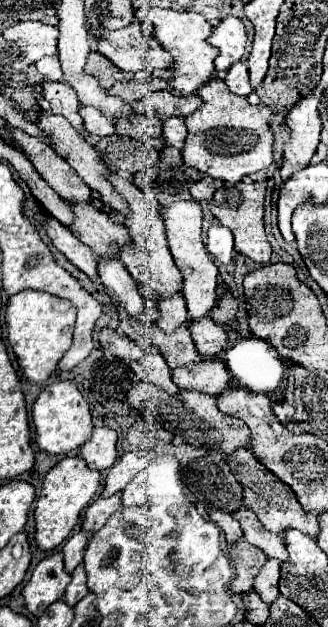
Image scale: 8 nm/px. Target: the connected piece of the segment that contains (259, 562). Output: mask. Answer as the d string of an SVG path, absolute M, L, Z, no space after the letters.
M246 540L232 544L228 550L230 550L232 564L236 568L236 578L230 582L230 590L234 594L252 592L254 590L254 578L262 570L262 566L266 564L268 556L262 554L262 550L258 550L256 546L252 546Z

